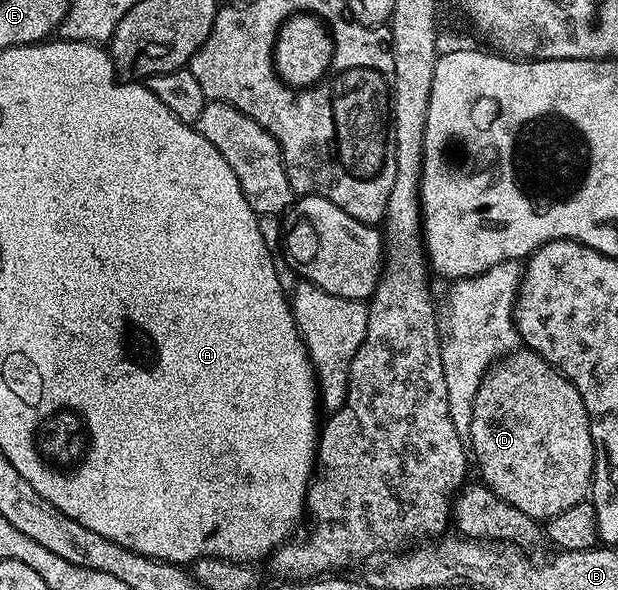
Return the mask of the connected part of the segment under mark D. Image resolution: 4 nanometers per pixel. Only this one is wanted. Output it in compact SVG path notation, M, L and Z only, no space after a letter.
M519 348L505 355L487 374L486 379L482 382L482 387L478 389L474 397L474 419L470 425L468 446L472 451L473 461L474 458L478 461L478 470L482 473L481 481L491 492L500 496L500 500L512 504L512 508L520 508L520 512L524 512L524 516L549 520L565 512L566 509L572 508L573 505L587 501L590 494L590 484L594 480L594 441L590 423L590 413L586 410L581 392L553 364L544 361L540 355L529 348Z

